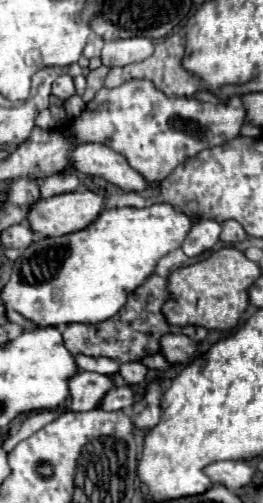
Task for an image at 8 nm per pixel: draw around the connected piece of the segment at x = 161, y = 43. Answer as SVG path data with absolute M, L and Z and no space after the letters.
M170 34L166 38L156 40L156 50L154 50L154 54L148 60L142 60L142 62L136 62L136 64L128 64L128 66L122 66L122 68L110 68L104 86L114 88L114 86L120 86L122 82L126 82L130 78L148 78L148 80L152 80L156 84L158 90L162 90L168 96L192 98L202 88L202 82L200 82L198 76L194 76L192 72L182 68L182 56L184 56L182 36L180 34Z

